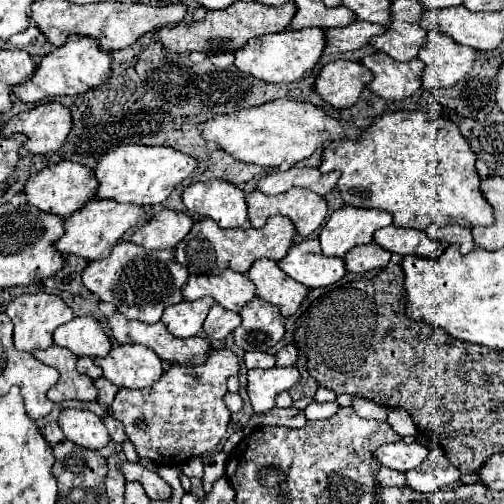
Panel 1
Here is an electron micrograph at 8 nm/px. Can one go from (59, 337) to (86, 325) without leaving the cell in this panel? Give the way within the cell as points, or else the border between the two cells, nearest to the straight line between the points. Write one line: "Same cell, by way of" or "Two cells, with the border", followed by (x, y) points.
Same cell, by way of (84, 322)

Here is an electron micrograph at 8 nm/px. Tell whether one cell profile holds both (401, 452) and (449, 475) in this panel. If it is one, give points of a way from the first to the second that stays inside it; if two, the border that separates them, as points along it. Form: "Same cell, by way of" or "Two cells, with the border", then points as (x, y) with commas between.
Two cells, with the border (405, 473), (418, 468), (429, 456), (429, 449)

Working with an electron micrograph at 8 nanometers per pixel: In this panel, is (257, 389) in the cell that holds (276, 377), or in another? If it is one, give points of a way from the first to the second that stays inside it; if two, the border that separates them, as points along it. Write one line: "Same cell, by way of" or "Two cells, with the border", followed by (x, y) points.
Same cell, by way of (266, 382)

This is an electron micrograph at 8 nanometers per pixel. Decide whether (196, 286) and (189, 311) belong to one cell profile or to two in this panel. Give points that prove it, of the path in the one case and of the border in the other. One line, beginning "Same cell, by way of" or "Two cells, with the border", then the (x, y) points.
Two cells, with the border (183, 299), (187, 301), (196, 301), (200, 298), (209, 296), (210, 298), (213, 298), (215, 300), (215, 303)

